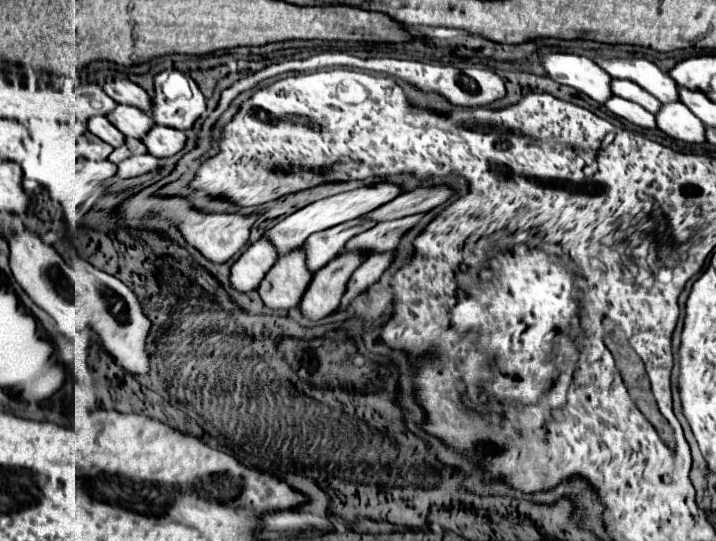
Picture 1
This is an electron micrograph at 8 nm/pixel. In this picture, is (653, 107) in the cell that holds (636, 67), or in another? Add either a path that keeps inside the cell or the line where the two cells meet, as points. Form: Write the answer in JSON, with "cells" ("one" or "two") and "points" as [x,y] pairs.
{"cells":"two","points":[[613,78],[627,79],[636,83],[636,85],[646,89],[648,93],[654,95],[663,104]]}

